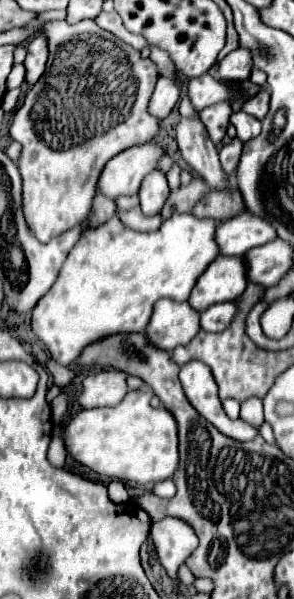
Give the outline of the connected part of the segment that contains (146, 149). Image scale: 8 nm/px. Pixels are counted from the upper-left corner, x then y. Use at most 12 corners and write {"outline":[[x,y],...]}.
{"outline":[[141,144],[105,164],[97,192],[137,194],[163,148]]}

